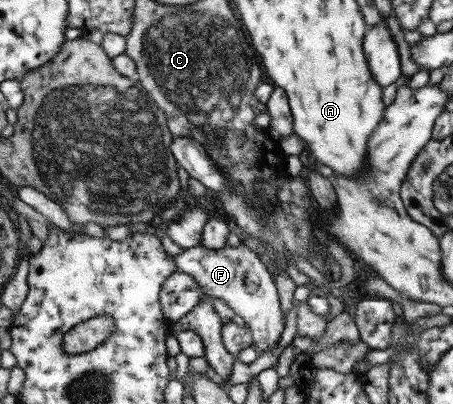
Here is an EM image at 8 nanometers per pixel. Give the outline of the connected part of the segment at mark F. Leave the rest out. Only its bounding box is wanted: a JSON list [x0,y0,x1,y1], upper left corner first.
[173,244,287,353]

